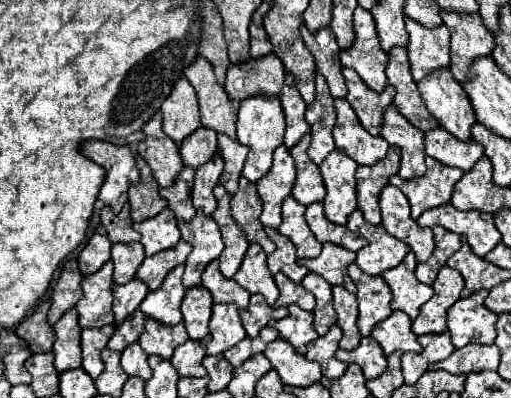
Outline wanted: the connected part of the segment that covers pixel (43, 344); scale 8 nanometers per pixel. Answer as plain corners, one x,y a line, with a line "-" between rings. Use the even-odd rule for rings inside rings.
50,300
38,304
34,314
30,314
26,320
22,320
16,326
16,334
30,344
34,354
52,350
52,344
56,340
54,328
48,324
48,318
46,318
48,308
50,308

